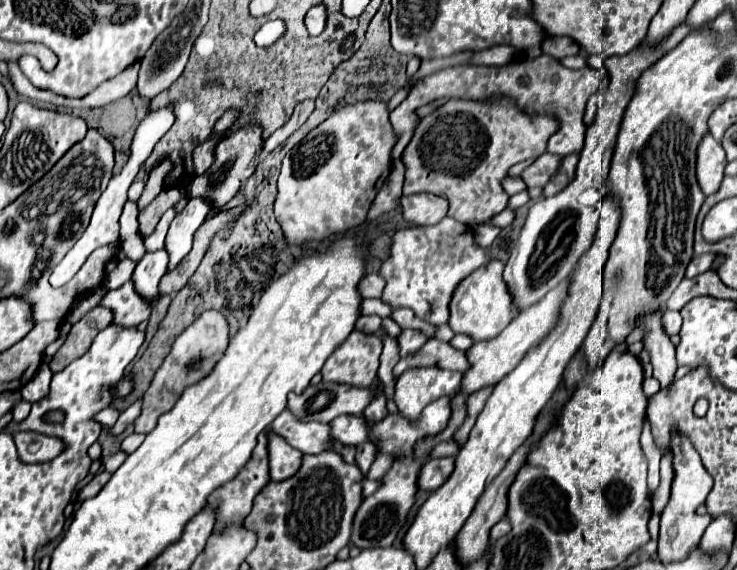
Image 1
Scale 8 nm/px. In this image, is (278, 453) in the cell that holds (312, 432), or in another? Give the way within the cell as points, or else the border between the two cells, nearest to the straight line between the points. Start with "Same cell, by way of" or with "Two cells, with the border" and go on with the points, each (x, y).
Two cells, with the border (270, 428), (275, 433), (278, 433), (280, 436), (283, 436), (293, 447), (295, 447), (295, 449), (302, 451), (304, 454)

